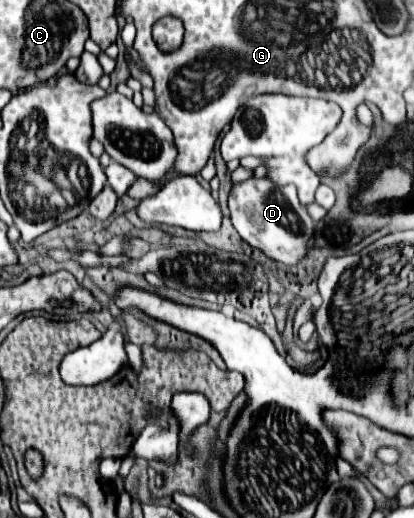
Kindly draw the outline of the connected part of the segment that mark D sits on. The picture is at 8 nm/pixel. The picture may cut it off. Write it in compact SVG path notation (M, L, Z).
M267 176L235 184L229 194L229 212L235 230L251 248L285 264L297 264L305 256L313 238L315 222L307 210L301 208L297 190L293 186L277 186Z

